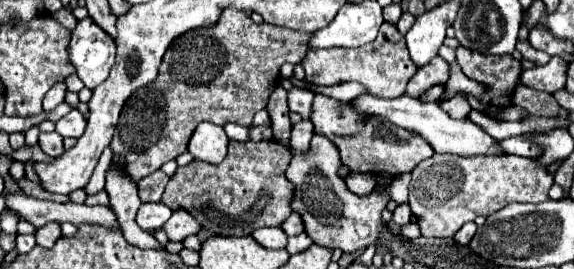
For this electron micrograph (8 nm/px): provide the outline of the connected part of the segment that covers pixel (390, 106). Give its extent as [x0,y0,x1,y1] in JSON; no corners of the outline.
[348,93,502,157]

